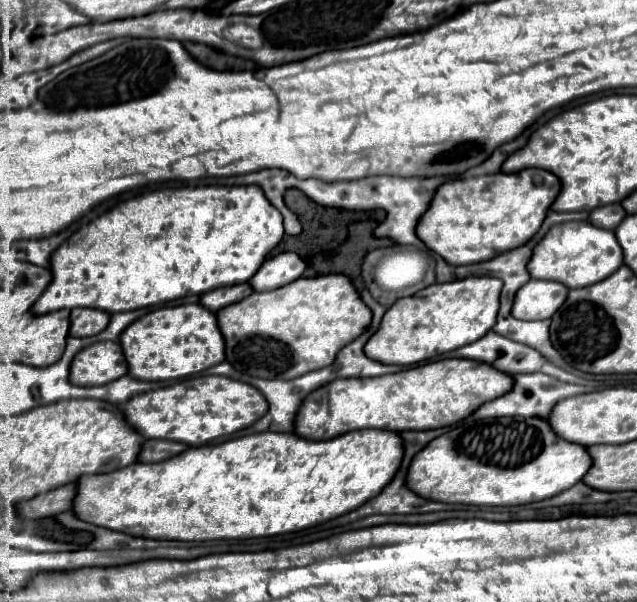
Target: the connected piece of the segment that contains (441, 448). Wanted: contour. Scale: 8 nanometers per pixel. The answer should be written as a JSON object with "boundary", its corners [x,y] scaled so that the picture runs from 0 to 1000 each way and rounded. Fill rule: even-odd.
{"boundary":[[[733,694],[670,738],[645,767],[639,807],[699,837],[815,841],[874,824],[925,784],[922,741],[874,724],[856,694]]]}

